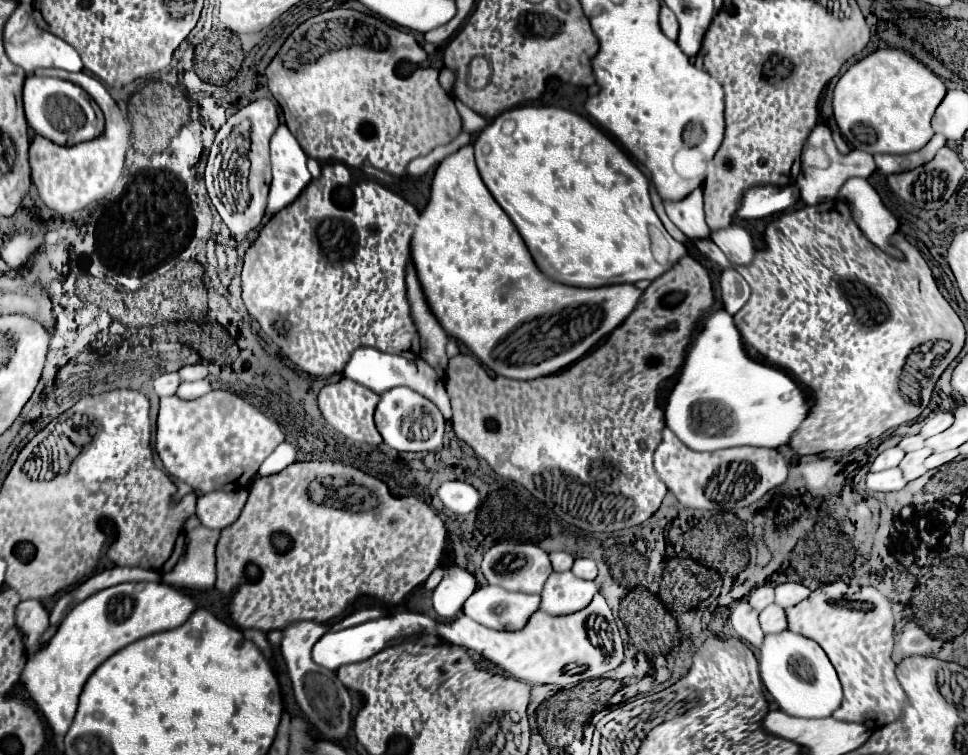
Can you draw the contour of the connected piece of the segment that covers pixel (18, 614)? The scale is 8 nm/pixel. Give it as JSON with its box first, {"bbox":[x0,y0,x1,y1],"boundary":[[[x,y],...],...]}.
{"bbox":[15,600,49,654],"boundary":[[[23,600],[15,610],[15,618],[17,618],[19,630],[25,636],[25,646],[29,654],[33,654],[37,650],[37,642],[41,634],[49,626],[49,614],[39,600]]]}

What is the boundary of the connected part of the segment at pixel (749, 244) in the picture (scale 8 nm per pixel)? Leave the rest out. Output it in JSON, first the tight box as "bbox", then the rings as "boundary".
{"bbox":[711,224,753,264],"boundary":[[[731,224],[725,230],[717,230],[711,234],[711,240],[727,254],[733,264],[749,264],[753,260],[753,236],[741,224]]]}

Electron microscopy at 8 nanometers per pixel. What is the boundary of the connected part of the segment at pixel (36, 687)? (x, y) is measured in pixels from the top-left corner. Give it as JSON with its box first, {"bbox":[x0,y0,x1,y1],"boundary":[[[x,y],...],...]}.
{"bbox":[21,582,195,736],"boundary":[[[123,582],[105,588],[79,602],[67,614],[49,644],[27,660],[21,684],[53,732],[63,736],[73,722],[79,694],[99,664],[139,638],[181,626],[193,610],[195,602],[191,596],[163,582]]]}

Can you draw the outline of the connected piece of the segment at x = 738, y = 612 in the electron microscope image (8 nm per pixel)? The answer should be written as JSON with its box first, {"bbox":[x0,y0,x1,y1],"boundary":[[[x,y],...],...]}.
{"bbox":[729,602,763,646],"boundary":[[[737,602],[731,610],[731,616],[729,616],[729,622],[731,626],[735,628],[735,632],[749,644],[753,646],[761,646],[763,644],[763,632],[759,628],[759,620],[757,620],[757,612],[745,602]]]}

